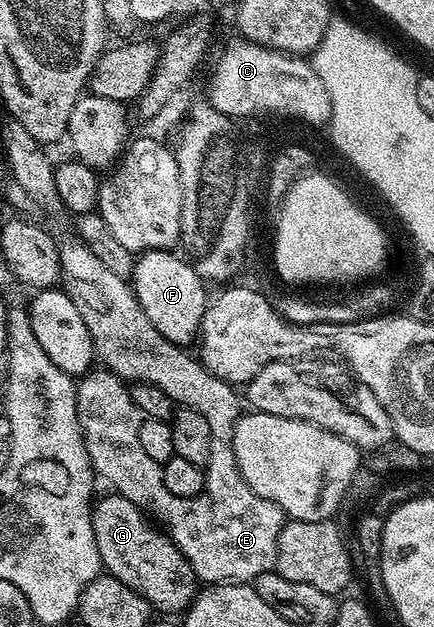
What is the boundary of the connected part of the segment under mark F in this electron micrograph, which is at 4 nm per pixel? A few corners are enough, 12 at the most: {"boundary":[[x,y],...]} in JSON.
{"boundary":[[144,251],[133,290],[172,343],[195,342],[208,302],[185,258]]}

